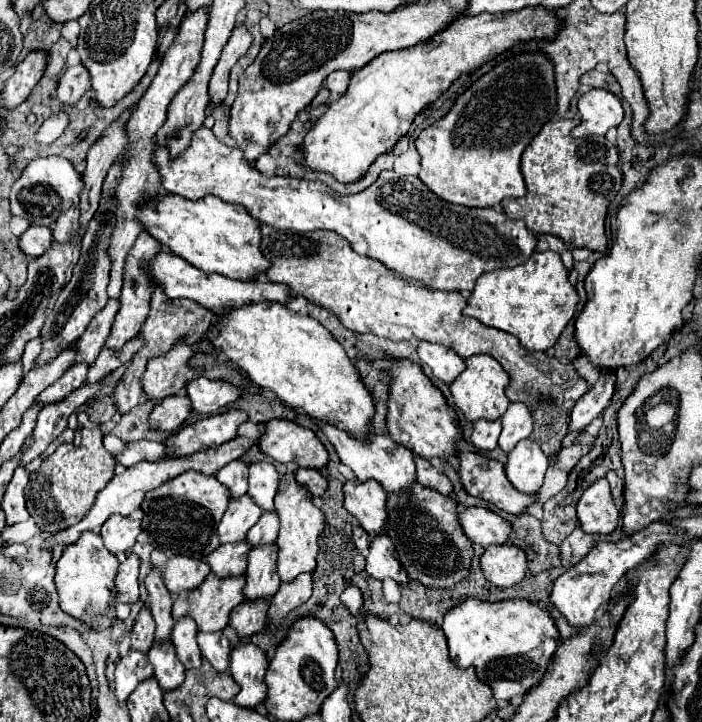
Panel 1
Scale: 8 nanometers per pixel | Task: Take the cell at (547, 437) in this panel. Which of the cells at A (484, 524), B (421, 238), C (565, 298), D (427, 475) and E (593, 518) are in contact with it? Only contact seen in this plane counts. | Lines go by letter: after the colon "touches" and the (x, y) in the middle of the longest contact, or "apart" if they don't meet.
A: apart
B: touches (369, 257)
C: touches (499, 329)
D: apart
E: apart

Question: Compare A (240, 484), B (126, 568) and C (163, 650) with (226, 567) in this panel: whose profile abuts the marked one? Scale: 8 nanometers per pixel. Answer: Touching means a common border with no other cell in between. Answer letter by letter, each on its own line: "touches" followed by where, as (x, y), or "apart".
A: apart
B: apart
C: apart

